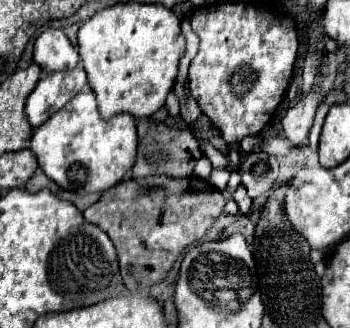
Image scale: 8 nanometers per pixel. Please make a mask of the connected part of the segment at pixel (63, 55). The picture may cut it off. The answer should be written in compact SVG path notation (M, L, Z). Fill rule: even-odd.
M49 27L35 39L33 61L39 63L45 73L51 73L75 67L79 63L79 53L61 29Z

